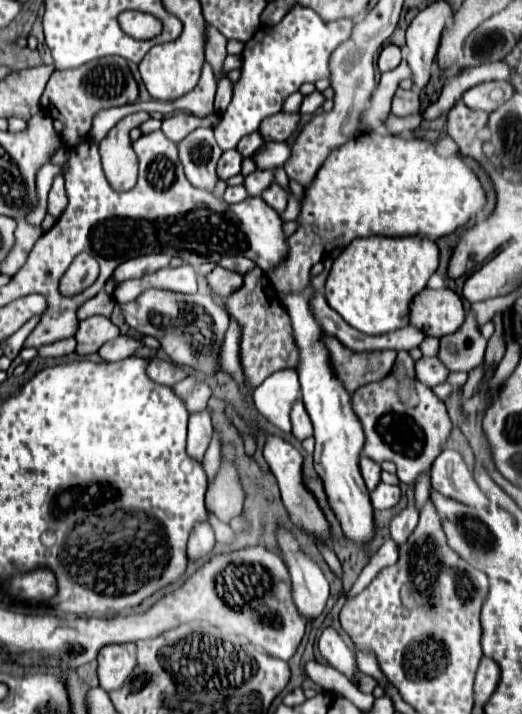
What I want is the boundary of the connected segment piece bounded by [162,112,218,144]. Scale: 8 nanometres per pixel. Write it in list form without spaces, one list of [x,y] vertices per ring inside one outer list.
[[[178,112],[162,120],[162,132],[166,134],[166,138],[178,144],[182,142],[182,138],[186,138],[186,134],[196,130],[198,126],[216,126],[216,122],[218,122],[218,114],[208,116],[208,118],[196,118],[192,114]]]

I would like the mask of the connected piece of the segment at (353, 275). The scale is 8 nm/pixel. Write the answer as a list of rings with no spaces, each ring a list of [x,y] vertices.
[[[408,236],[356,238],[334,260],[326,280],[326,300],[352,328],[368,336],[380,336],[410,324],[410,304],[438,268],[434,240]]]

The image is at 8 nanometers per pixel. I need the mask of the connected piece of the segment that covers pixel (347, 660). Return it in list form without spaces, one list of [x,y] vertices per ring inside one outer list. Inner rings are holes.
[[[328,626],[322,636],[320,636],[320,654],[322,658],[332,666],[336,668],[338,672],[342,672],[346,678],[354,678],[354,674],[358,672],[356,668],[356,658],[354,658],[354,652],[350,650],[350,646],[342,640],[342,636],[338,634],[338,630],[334,630],[332,626]]]

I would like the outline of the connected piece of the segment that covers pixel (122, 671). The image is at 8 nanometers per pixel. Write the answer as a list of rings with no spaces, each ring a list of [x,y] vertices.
[[[110,644],[98,654],[100,688],[114,692],[122,688],[122,682],[132,674],[136,666],[136,644]]]

